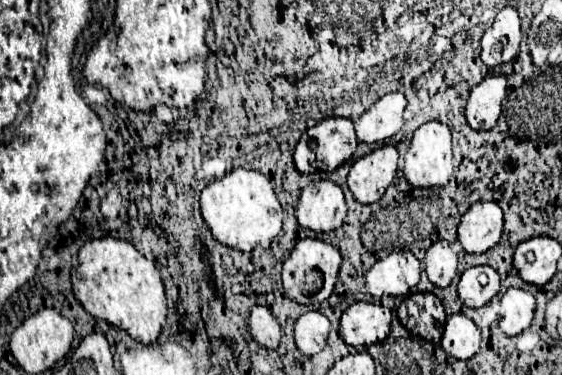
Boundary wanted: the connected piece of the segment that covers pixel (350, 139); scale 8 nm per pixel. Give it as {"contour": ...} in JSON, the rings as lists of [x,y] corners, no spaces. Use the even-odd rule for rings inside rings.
{"contour":[[[328,118],[318,122],[316,126],[308,128],[296,150],[294,150],[294,164],[296,170],[302,174],[312,174],[312,172],[334,172],[338,166],[342,166],[346,160],[350,160],[350,156],[354,154],[358,142],[356,142],[356,134],[354,134],[354,124],[348,118]]]}

